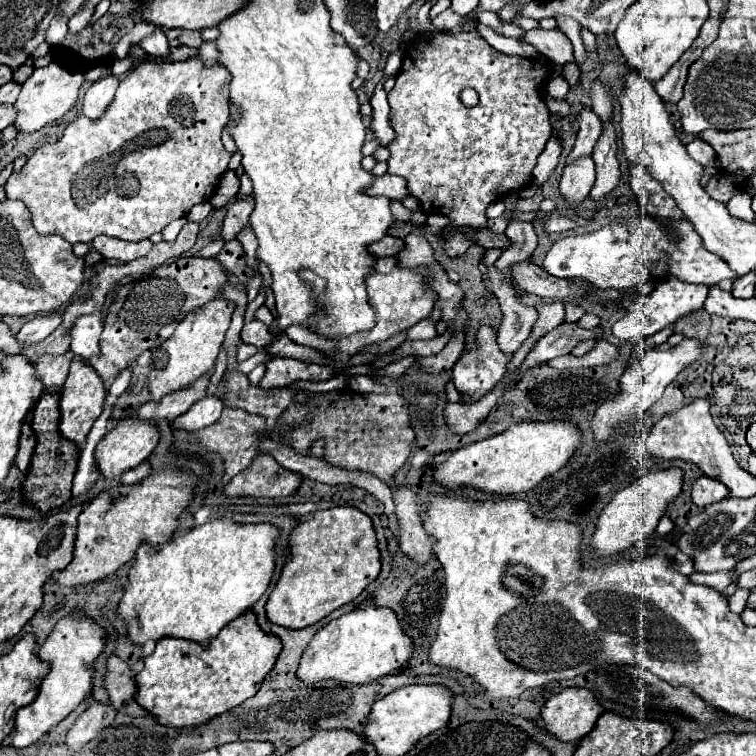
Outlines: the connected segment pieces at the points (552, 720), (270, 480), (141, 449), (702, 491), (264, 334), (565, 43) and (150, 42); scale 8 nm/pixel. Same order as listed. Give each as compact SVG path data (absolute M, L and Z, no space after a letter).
M563 689L541 707L545 731L555 739L577 743L591 729L595 719L603 713L595 695L589 689Z
M259 455L251 465L223 487L225 497L277 499L291 495L301 485L299 473L283 469L271 455Z
M119 419L115 429L111 429L95 449L95 463L99 473L103 475L103 479L111 479L141 465L157 447L157 441L159 441L159 431L155 423L147 423L139 419Z
M701 475L691 485L691 499L697 507L707 507L711 503L725 499L727 495L729 495L729 489L721 481L709 479L707 475Z
M253 319L249 325L245 325L241 329L241 341L249 343L249 345L255 345L259 349L265 349L265 345L269 345L273 337L275 335L267 329L267 325L257 321L257 319Z
M543 29L527 31L523 41L535 45L539 49L539 53L543 53L547 59L551 59L557 65L565 65L565 63L573 61L573 45L557 29L553 29L553 31L543 31Z
M163 29L147 35L143 41L137 43L137 47L141 47L147 55L153 55L153 57L165 57L169 53L169 41L167 41Z

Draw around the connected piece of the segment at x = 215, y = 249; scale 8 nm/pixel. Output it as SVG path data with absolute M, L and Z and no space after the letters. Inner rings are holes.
M215 239L213 243L205 245L205 247L203 247L201 251L197 251L195 255L197 255L197 257L215 257L215 255L223 249L223 245L225 245L225 243L223 243L223 239Z

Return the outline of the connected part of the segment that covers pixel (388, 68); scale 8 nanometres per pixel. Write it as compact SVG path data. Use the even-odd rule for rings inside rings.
M400 50L400 56L399 56L399 51L393 52L388 57L388 60L384 68L384 77L382 77L382 79L387 78L386 76L395 76L398 73L399 69L401 69L403 58L404 58L404 53L402 50Z

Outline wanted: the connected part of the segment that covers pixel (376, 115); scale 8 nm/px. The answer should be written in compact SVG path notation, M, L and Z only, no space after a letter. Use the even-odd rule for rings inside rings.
M385 79L378 82L375 87L375 93L371 97L371 107L373 107L373 115L371 115L371 125L369 129L373 131L375 141L379 141L383 147L389 145L395 137L395 131L389 125L389 103L387 103L387 93L383 89Z

